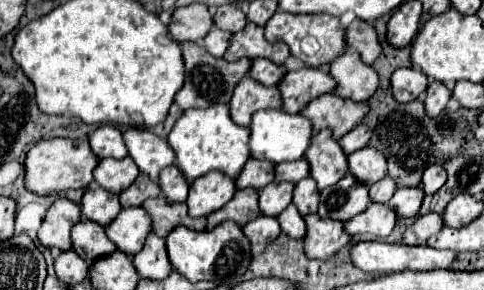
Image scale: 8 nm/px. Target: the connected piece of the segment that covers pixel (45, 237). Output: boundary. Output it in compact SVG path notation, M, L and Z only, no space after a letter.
M67 198L55 200L55 204L47 210L43 224L39 228L39 242L45 248L69 250L71 228L79 222L79 206Z

